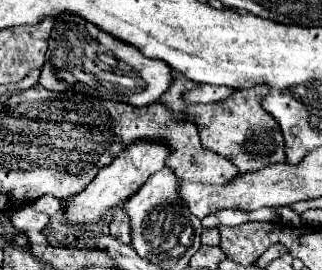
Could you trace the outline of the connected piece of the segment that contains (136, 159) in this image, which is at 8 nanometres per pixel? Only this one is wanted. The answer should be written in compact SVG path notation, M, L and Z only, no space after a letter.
M137 142L137 144L129 146L113 160L111 166L105 166L103 170L99 170L95 180L83 192L79 192L77 196L63 202L63 206L65 206L63 220L71 226L85 226L85 224L93 224L93 222L101 220L107 212L111 212L115 206L119 206L123 200L127 200L131 194L135 194L135 190L139 190L139 186L151 174L161 170L165 166L167 156L169 156L169 148L161 142Z

